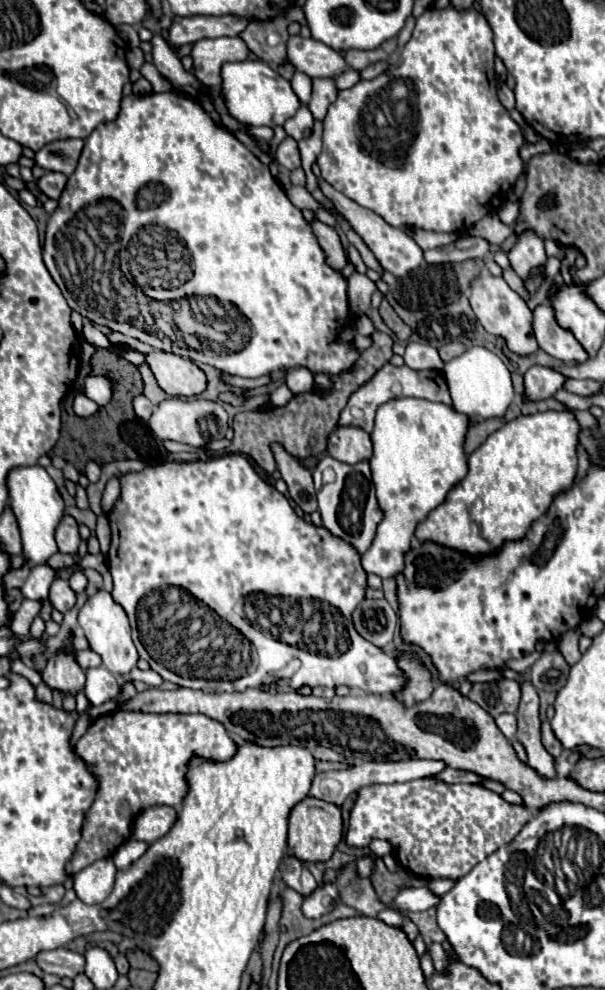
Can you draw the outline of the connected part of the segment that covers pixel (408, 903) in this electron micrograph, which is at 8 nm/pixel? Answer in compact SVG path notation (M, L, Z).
M429 886L423 888L405 888L397 898L395 906L397 910L429 910L437 906L441 896L437 896Z

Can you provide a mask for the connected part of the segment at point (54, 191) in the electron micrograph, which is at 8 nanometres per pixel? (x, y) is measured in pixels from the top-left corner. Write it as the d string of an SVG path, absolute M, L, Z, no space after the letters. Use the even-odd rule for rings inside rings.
M49 172L45 174L41 180L37 180L37 186L41 188L41 192L49 198L59 198L63 188L65 188L65 182L67 182L67 176L65 174L59 174L59 172Z

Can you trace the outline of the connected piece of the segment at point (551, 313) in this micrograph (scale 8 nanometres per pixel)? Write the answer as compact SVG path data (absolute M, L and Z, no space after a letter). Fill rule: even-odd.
M549 302L539 304L535 310L535 320L533 320L533 330L535 338L539 342L539 348L551 354L557 360L563 362L585 362L589 356L573 336L573 332L561 328L555 320L555 310L551 308Z

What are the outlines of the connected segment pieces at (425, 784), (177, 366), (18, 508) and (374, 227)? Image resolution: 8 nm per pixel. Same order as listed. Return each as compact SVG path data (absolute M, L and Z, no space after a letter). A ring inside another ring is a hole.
M421 778L403 784L377 784L359 790L359 798L351 810L347 844L369 846L373 838L383 838L393 844L397 862L415 876L425 878L463 878L475 864L493 854L503 844L509 844L519 830L533 818L525 804L509 804L499 794L479 784L445 784L431 778Z
M153 352L147 354L147 364L153 370L159 386L171 396L193 398L207 388L205 372L183 356L169 352Z
M39 464L35 466L21 466L21 468L13 468L7 474L7 488L9 488L9 506L15 514L15 520L19 524L21 530L21 540L23 540L23 556L27 558L27 564L21 570L9 572L3 578L3 588L11 590L11 588L21 588L25 578L29 576L29 570L37 564L45 564L47 558L51 554L57 552L57 544L55 544L55 530L63 518L63 498L53 482L53 478L47 474L47 470Z
M319 180L319 188L321 188L323 194L335 204L335 208L345 216L345 220L351 224L351 228L355 230L355 234L357 234L357 236L367 244L367 248L375 254L375 258L377 258L377 262L381 264L383 270L387 270L387 272L391 272L393 276L401 278L401 276L405 276L407 272L415 270L415 268L425 260L421 246L419 246L405 230L387 224L379 214L375 214L375 212L371 212L371 210L367 210L367 208L355 204L355 202L349 200L345 194L337 192L331 184L325 184L325 180Z

